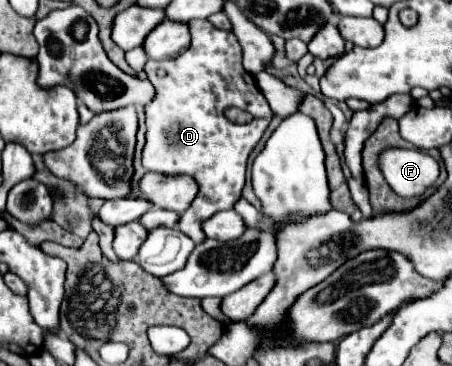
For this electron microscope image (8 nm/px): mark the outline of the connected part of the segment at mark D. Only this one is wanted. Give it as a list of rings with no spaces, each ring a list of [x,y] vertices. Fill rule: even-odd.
[[[191,19],[189,23],[191,33],[191,45],[185,53],[181,53],[175,59],[167,61],[147,61],[143,71],[147,73],[147,79],[155,87],[155,97],[151,103],[145,105],[145,123],[147,123],[147,141],[141,153],[141,163],[147,171],[155,171],[161,175],[189,175],[197,181],[199,193],[189,205],[185,213],[181,213],[179,229],[193,241],[203,241],[203,231],[199,231],[199,225],[211,217],[217,211],[233,209],[233,205],[241,197],[241,189],[245,183],[245,169],[247,159],[251,151],[257,147],[259,139],[263,137],[265,129],[269,127],[273,113],[261,95],[255,79],[251,73],[247,73],[241,65],[241,45],[237,37],[231,31],[223,31],[213,27],[207,19]],[[227,107],[239,107],[253,115],[253,123],[247,125],[235,125],[225,115],[223,109]]]

